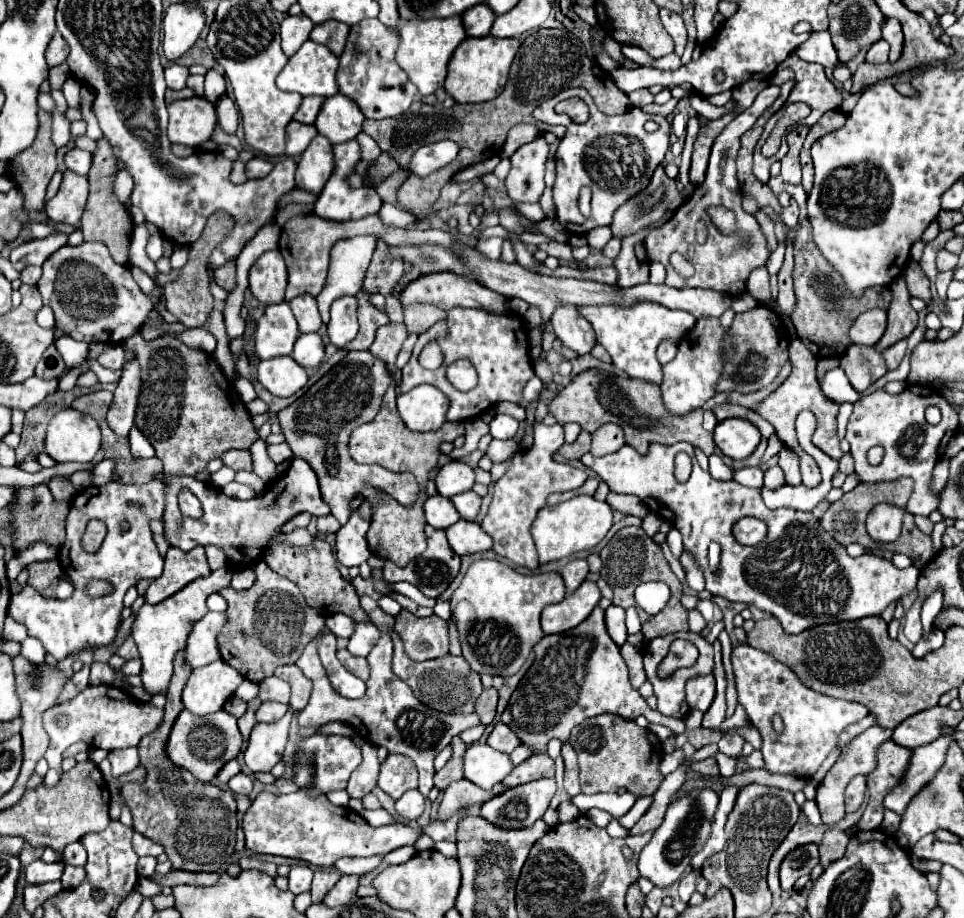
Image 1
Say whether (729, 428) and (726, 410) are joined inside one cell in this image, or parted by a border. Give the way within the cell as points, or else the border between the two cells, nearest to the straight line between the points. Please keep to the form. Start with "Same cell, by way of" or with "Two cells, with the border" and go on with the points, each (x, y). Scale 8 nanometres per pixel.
Two cells, with the border (719, 422), (724, 421), (724, 419), (739, 417), (740, 419), (747, 419), (748, 421), (750, 421), (750, 423), (753, 423), (759, 429)

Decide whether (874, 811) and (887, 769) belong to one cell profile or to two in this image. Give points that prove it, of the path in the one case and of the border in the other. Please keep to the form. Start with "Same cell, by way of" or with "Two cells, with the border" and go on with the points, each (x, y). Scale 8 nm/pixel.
Same cell, by way of (876, 790)

